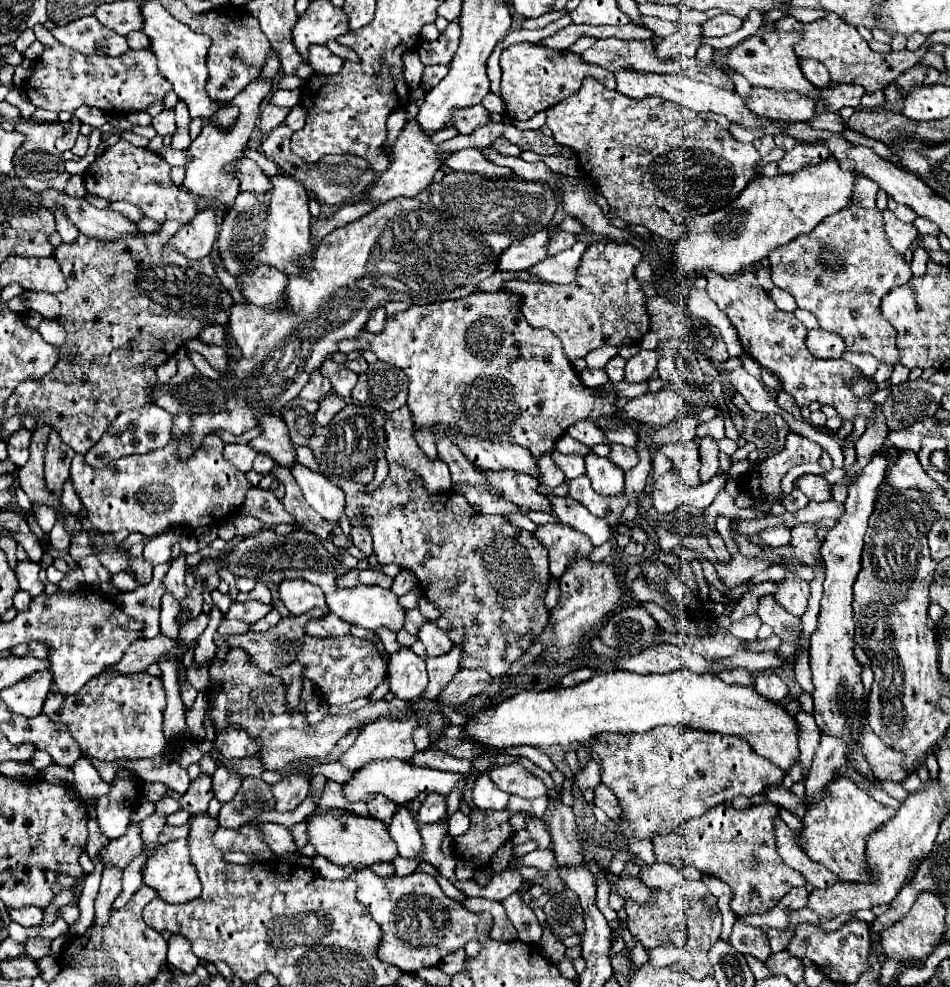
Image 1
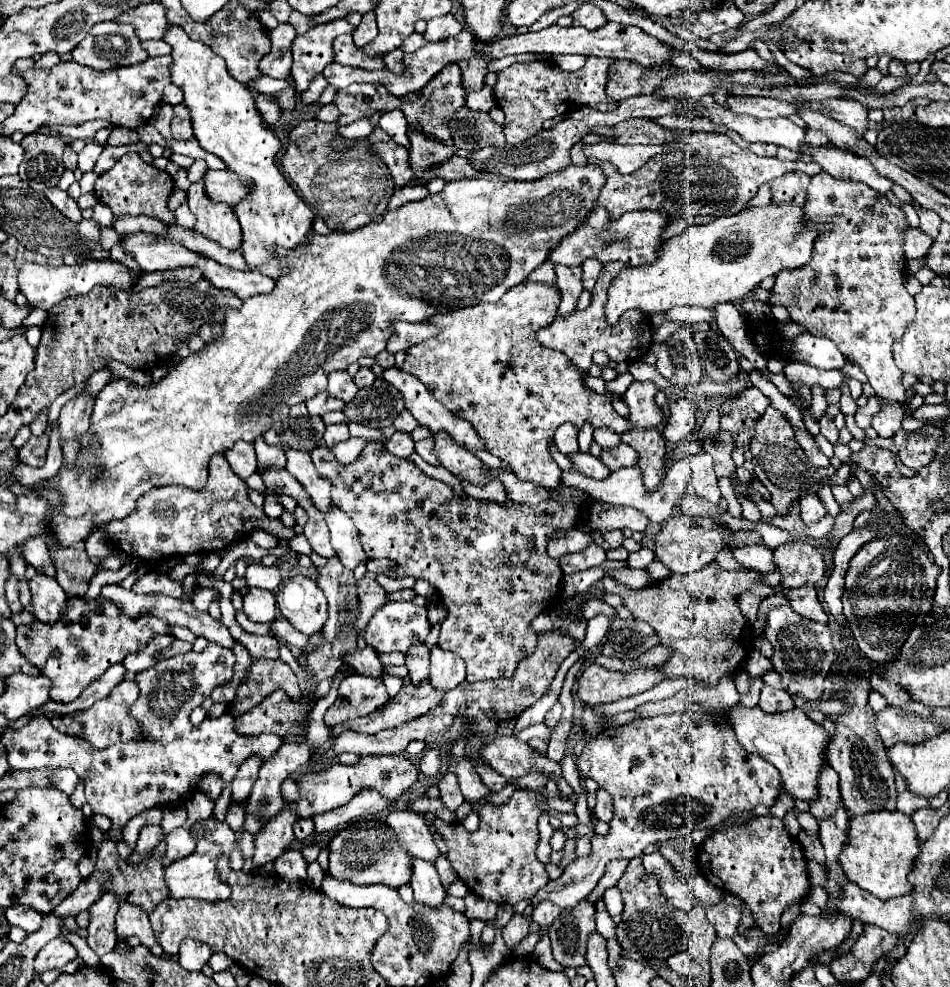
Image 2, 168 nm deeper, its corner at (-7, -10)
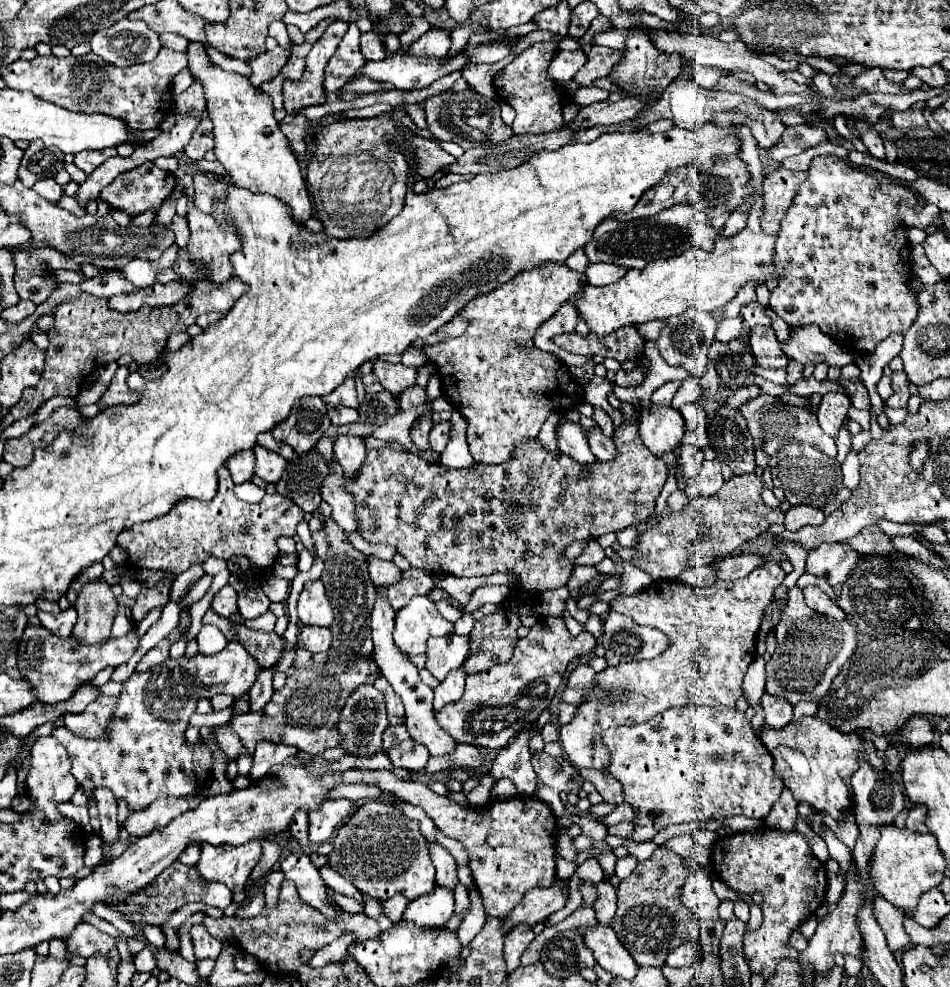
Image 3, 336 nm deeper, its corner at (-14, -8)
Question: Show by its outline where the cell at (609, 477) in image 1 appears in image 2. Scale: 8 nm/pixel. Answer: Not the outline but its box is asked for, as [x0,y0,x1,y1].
[570,451,610,481]

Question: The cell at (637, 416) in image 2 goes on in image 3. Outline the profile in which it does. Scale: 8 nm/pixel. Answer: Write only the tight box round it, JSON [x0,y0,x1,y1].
[639,405,683,457]

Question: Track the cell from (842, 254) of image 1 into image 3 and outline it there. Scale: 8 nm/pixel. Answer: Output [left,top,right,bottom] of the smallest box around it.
[769,155,917,353]

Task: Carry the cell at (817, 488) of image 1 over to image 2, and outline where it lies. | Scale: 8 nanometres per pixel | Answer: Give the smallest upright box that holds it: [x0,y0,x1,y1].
[800,493,826,521]

